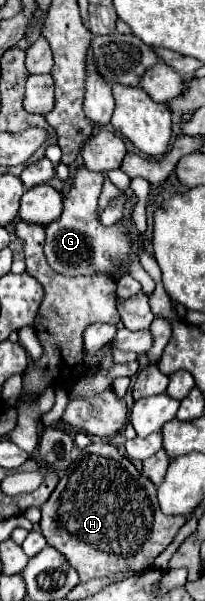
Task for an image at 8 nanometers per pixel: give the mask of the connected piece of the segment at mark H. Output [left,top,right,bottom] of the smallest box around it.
[41,443,187,583]

